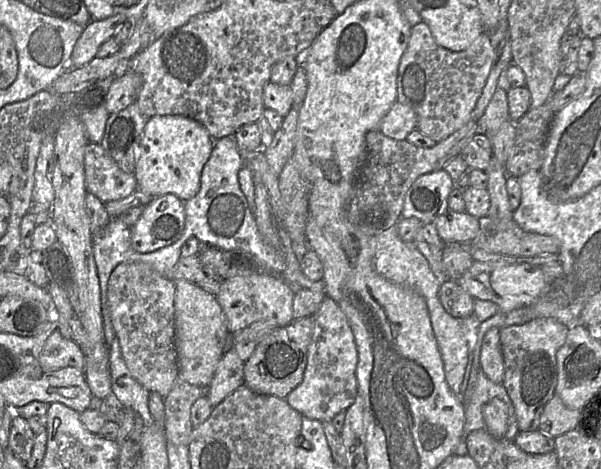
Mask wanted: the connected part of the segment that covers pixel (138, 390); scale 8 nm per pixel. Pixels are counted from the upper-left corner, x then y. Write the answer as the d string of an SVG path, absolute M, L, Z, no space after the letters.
M126 375L129 382L126 385L120 385L120 378L117 380L119 388L116 388L115 382L112 382L113 402L124 407L129 407L136 411L142 418L145 426L150 426L156 422L148 408L149 392L132 375Z

